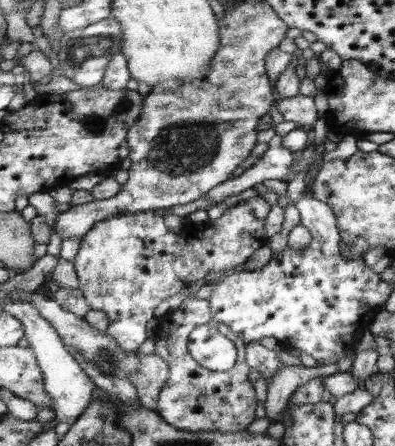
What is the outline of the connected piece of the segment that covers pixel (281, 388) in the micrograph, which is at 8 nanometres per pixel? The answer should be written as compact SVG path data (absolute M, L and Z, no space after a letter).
M337 363L305 367L285 364L268 382L265 417L270 423L280 423L283 410L295 390L302 384L318 376L327 376L339 371Z

